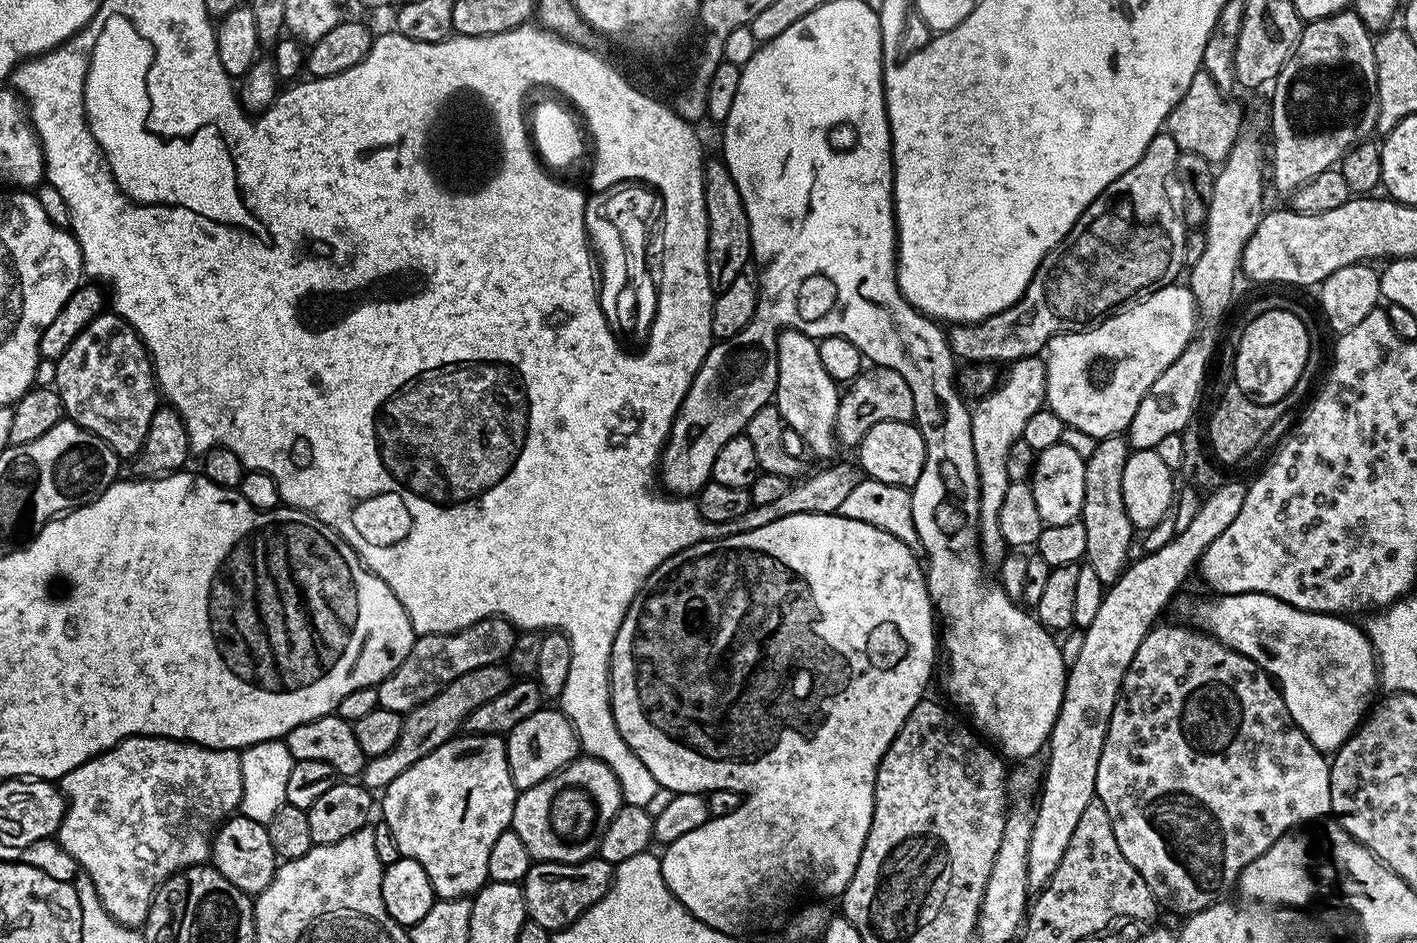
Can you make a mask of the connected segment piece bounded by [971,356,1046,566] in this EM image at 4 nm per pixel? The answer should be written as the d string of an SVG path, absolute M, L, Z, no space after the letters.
M1027 356L1011 361L1008 373L986 396L979 397L971 409L974 462L980 483L980 554L989 565L999 565L1006 555L1002 530L998 530L998 510L1009 486L1008 454L1014 442L1021 439L1026 421L1040 408L1045 407L1046 366L1040 356Z

